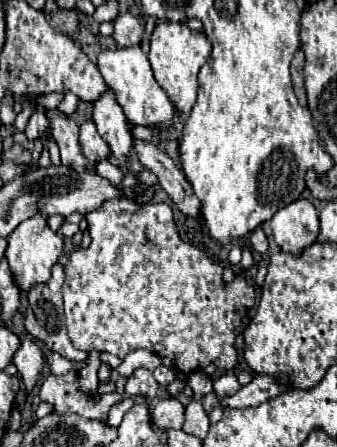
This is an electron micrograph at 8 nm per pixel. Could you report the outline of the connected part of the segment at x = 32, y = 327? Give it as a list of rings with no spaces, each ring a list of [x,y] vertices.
[[[54,264],[52,268],[52,278],[46,284],[38,284],[28,292],[28,310],[26,310],[26,330],[44,346],[48,346],[52,352],[58,352],[66,360],[72,362],[82,362],[86,360],[86,352],[78,350],[72,346],[68,332],[66,332],[66,318],[64,318],[64,308],[62,308],[62,284],[64,284],[64,268],[62,264]]]

